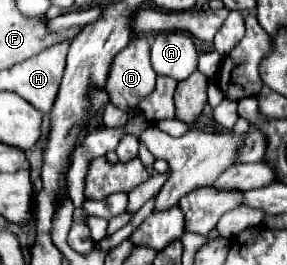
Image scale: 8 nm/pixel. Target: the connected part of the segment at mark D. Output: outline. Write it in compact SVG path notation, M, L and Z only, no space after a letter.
M145 35L131 37L131 43L111 63L105 87L109 101L125 111L135 109L139 99L153 91L155 77L157 73L149 63L149 39Z

